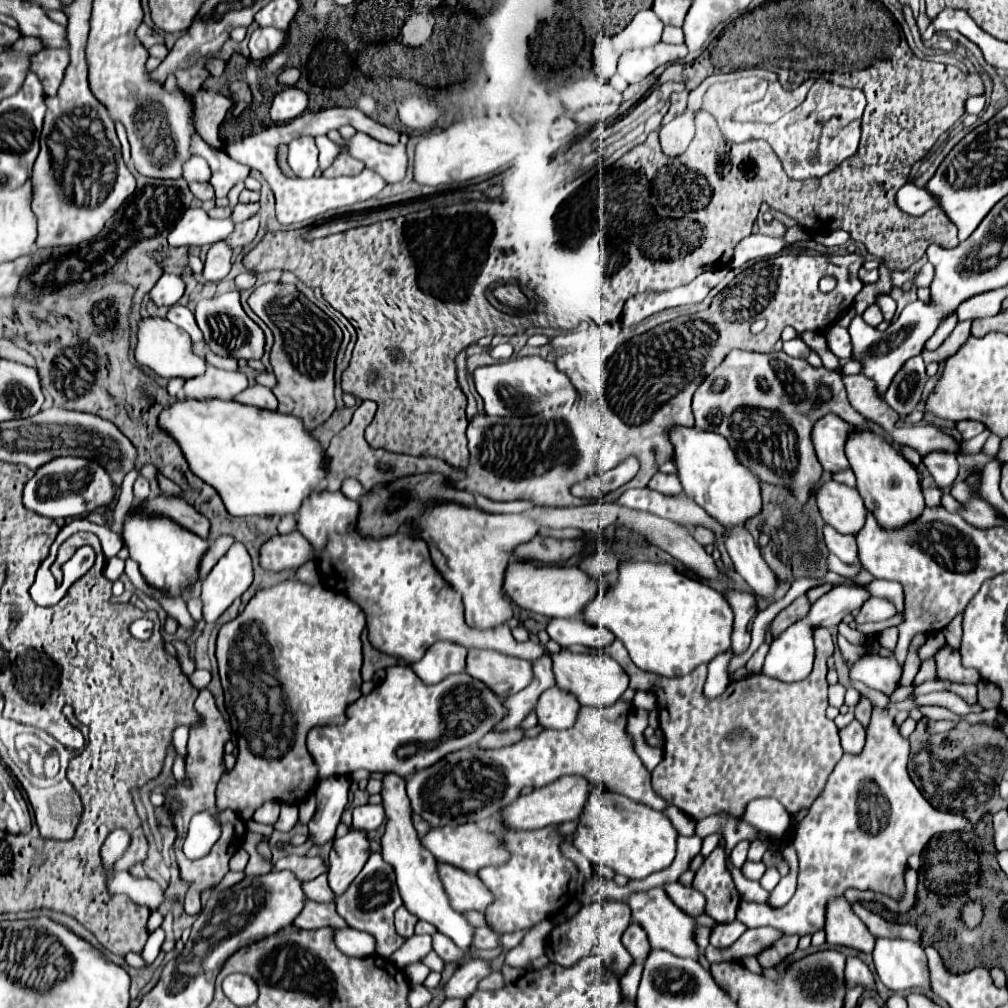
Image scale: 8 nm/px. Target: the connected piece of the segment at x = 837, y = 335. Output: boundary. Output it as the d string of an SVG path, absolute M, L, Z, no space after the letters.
M832 326L830 334L826 336L828 340L828 348L840 358L840 360L848 360L852 356L852 340L850 340L850 334L846 328L842 326Z

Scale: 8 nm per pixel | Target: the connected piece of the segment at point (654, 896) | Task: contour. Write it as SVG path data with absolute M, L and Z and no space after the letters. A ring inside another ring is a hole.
M652 888L652 890L646 890L646 892L630 894L626 898L626 904L632 910L632 920L638 922L646 930L652 948L662 948L662 950L668 950L672 954L688 956L688 958L694 958L696 960L696 956L700 954L700 948L694 942L696 922L692 920L692 916L680 912L674 906L674 902L670 902L670 898L664 894L662 888Z

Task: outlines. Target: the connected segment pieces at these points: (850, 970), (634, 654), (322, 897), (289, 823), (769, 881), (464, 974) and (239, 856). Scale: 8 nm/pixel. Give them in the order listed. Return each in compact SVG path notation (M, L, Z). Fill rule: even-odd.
M849 957L846 959L845 980L848 986L856 986L856 984L864 984L866 990L874 990L874 978L872 972L868 970L868 966L858 957Z
M634 562L618 568L618 578L610 588L604 588L594 602L582 610L582 618L590 624L602 626L614 632L616 638L626 646L632 662L654 674L662 676L682 676L694 670L700 664L708 664L716 654L730 648L730 630L732 630L732 610L726 606L724 596L714 588L698 582L678 572L672 564L652 564L652 562Z
M326 874L310 880L310 882L302 882L302 892L306 894L308 900L314 900L314 902L332 902L332 890L328 886L328 880L326 880Z
M282 804L280 818L276 820L274 830L288 832L288 830L292 830L296 826L296 820L298 820L298 808L296 806L290 806L290 804Z
M768 868L766 870L766 874L762 876L762 880L760 880L760 884L762 884L762 888L764 890L774 890L776 888L776 884L780 882L780 874L778 874L778 870L776 868Z
M474 960L468 962L464 966L460 966L452 978L442 986L446 998L468 998L468 994L472 994L476 990L478 980L482 980L484 976L488 976L490 970L490 962L488 960Z
M240 848L240 850L232 856L232 860L230 860L230 870L238 870L238 872L242 872L242 870L246 868L246 864L248 864L248 852Z

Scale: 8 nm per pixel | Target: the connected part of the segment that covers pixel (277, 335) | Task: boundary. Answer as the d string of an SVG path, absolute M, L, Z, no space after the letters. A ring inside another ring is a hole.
M262 284L250 294L248 304L274 334L270 362L278 380L272 390L278 398L278 412L300 418L306 430L322 426L336 410L334 360L342 342L342 330L330 316L300 294L294 284Z

